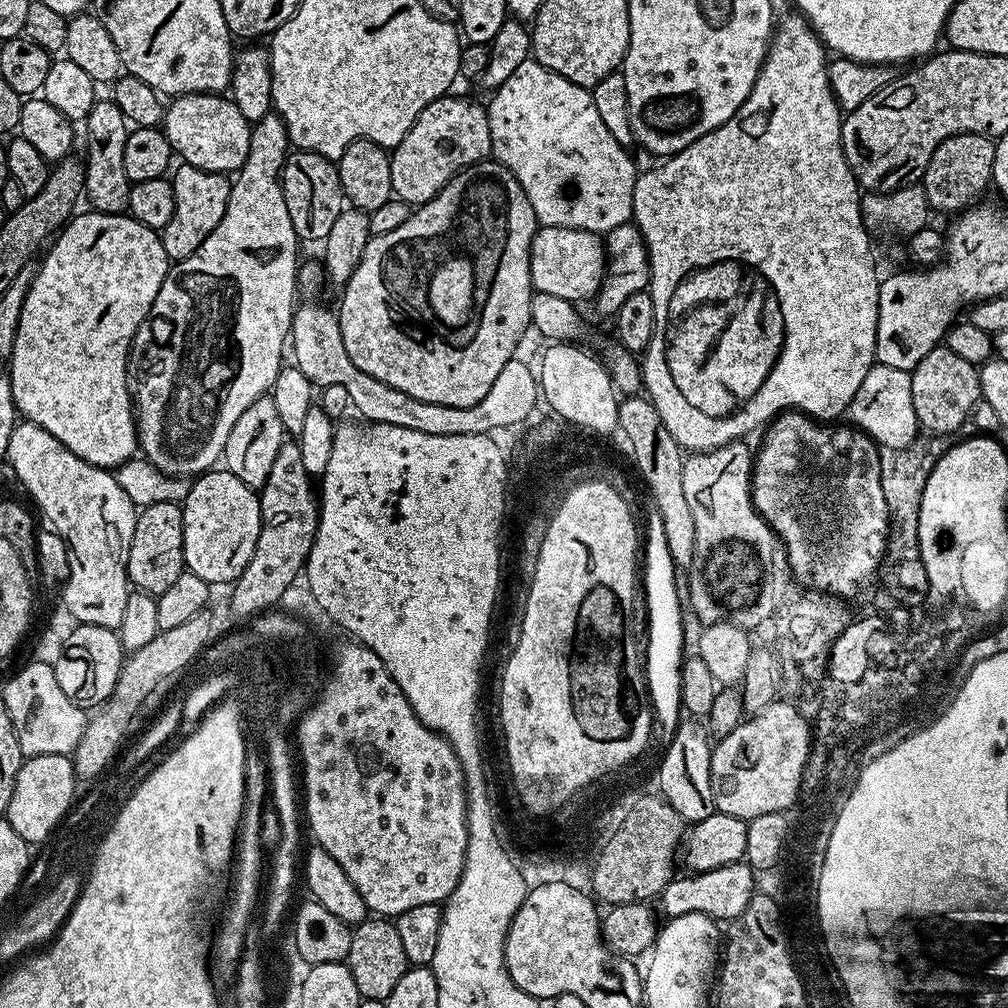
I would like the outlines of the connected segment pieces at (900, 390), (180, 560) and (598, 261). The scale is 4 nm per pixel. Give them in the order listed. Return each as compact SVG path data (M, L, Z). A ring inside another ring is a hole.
M879 362L873 363L866 378L862 378L862 386L858 386L858 394L854 394L851 416L851 423L871 436L880 448L905 448L913 444L917 439L918 425L914 414L912 373Z
M174 501L154 502L139 509L128 551L128 583L135 591L162 595L186 571L184 510Z
M545 224L537 227L530 246L530 278L536 292L573 302L591 301L604 280L604 242L597 233Z

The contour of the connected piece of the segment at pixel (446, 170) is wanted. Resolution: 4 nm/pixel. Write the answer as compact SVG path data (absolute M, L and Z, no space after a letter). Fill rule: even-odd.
M445 94L430 102L430 106L418 114L414 126L410 126L406 138L391 149L392 191L395 199L405 200L409 206L426 203L450 182L450 178L454 178L454 174L492 156L487 107L476 100L452 95Z

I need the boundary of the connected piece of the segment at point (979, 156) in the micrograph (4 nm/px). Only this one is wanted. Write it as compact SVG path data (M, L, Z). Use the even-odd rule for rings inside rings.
M951 135L934 150L920 181L929 207L956 214L979 201L991 185L995 141L984 135Z

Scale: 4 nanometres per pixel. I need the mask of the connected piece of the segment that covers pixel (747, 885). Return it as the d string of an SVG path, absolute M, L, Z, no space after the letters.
M745 861L686 875L688 876L684 878L675 877L665 886L658 898L667 917L702 913L717 922L731 922L745 912L750 898L756 892L756 888L754 888L755 871Z

